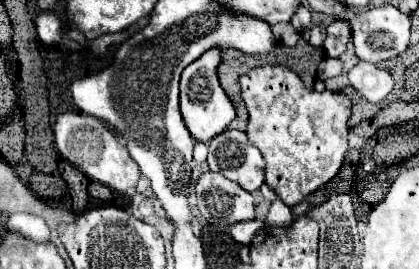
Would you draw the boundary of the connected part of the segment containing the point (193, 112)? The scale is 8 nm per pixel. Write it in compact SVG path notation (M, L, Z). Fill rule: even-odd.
M212 48L204 52L198 60L188 64L180 78L180 114L184 124L188 126L188 132L196 142L208 142L212 136L218 136L218 132L224 132L228 124L236 118L236 110L222 90L216 74L216 66L220 64L220 50Z

